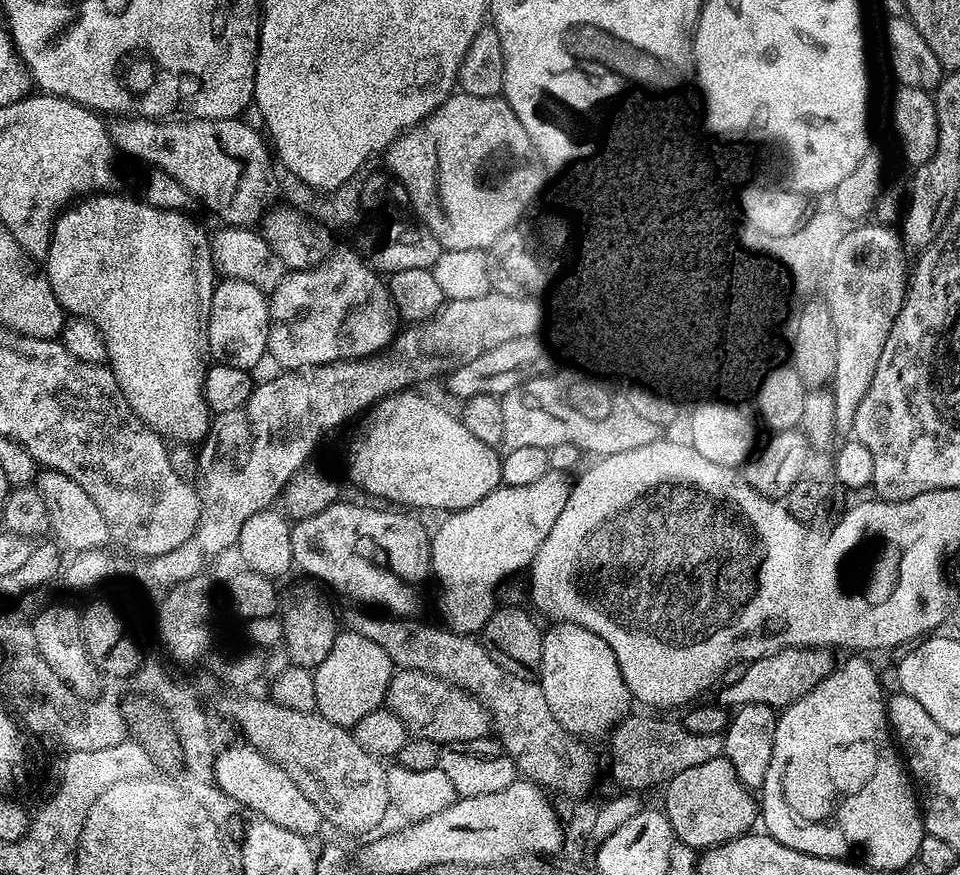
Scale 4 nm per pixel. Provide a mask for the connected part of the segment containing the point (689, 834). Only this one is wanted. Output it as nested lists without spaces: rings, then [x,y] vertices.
[[[722,754],[718,758],[710,758],[710,762],[702,762],[702,766],[693,766],[690,770],[682,770],[673,780],[668,781],[664,792],[664,805],[662,811],[668,817],[672,827],[672,835],[677,841],[680,840],[688,848],[700,848],[709,850],[717,848],[739,836],[747,836],[753,831],[752,823],[758,820],[758,800],[751,791],[745,788],[738,778],[734,766]]]

